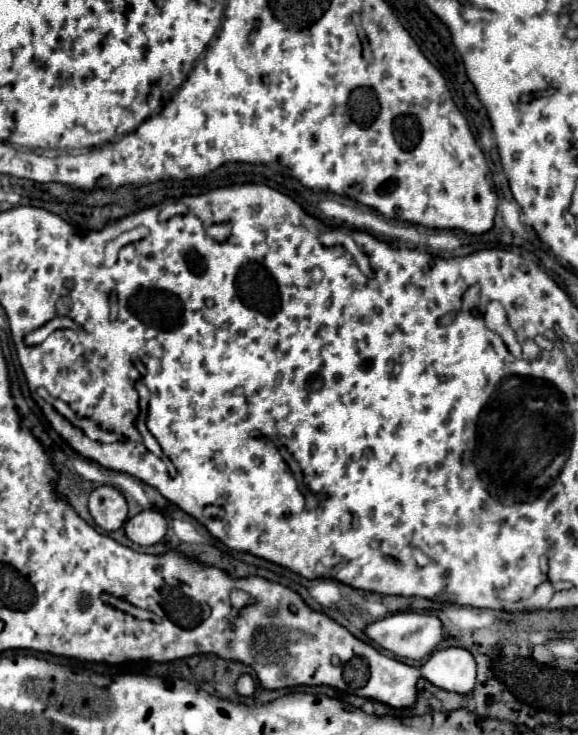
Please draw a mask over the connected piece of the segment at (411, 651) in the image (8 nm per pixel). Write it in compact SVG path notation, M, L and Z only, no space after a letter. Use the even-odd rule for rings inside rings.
M408 611L408 613L394 613L390 617L384 617L384 619L376 621L376 623L372 623L366 629L366 633L368 633L370 639L374 639L384 649L388 649L388 651L392 651L392 653L396 653L400 657L420 661L420 659L426 659L428 655L432 655L432 651L438 649L438 645L444 639L444 625L436 615Z

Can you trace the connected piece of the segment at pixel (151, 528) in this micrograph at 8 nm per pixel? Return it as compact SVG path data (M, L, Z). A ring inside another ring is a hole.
M156 509L142 511L130 517L124 525L126 537L138 545L156 545L166 535L166 529L168 529L168 521Z

